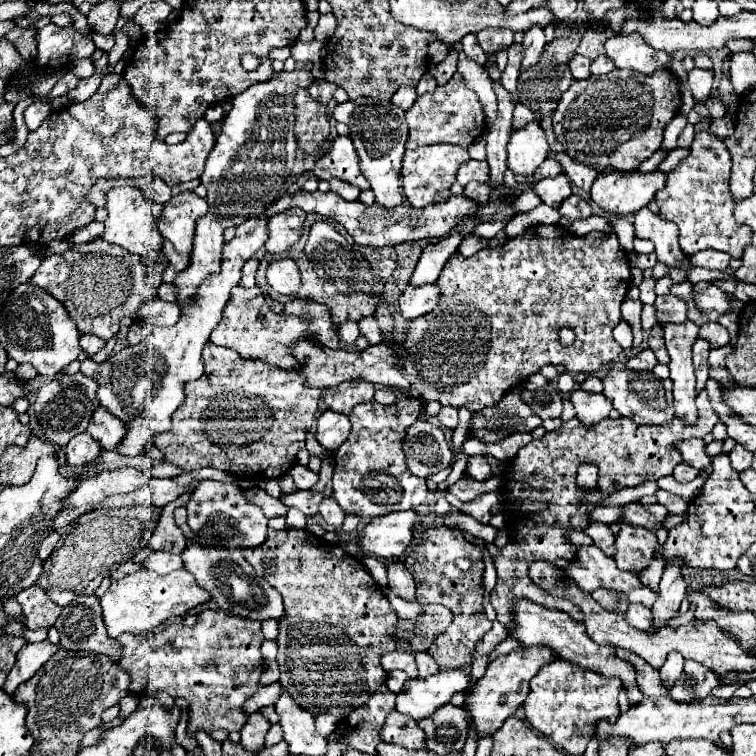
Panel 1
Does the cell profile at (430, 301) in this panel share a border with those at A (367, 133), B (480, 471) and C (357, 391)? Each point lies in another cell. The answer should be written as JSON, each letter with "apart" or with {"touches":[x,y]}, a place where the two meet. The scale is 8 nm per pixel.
{"A":"apart","B":"apart","C":"apart"}

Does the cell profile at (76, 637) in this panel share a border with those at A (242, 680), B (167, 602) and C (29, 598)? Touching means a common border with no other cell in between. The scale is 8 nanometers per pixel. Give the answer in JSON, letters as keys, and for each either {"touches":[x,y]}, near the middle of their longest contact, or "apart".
{"A":{"touches":[121,649]},"B":{"touches":[103,621]},"C":{"touches":[58,617]}}

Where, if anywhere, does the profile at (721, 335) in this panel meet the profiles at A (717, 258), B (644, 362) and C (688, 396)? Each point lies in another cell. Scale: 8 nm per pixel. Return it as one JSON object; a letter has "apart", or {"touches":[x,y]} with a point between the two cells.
{"A":"apart","B":"apart","C":{"touches":[697,327]}}

